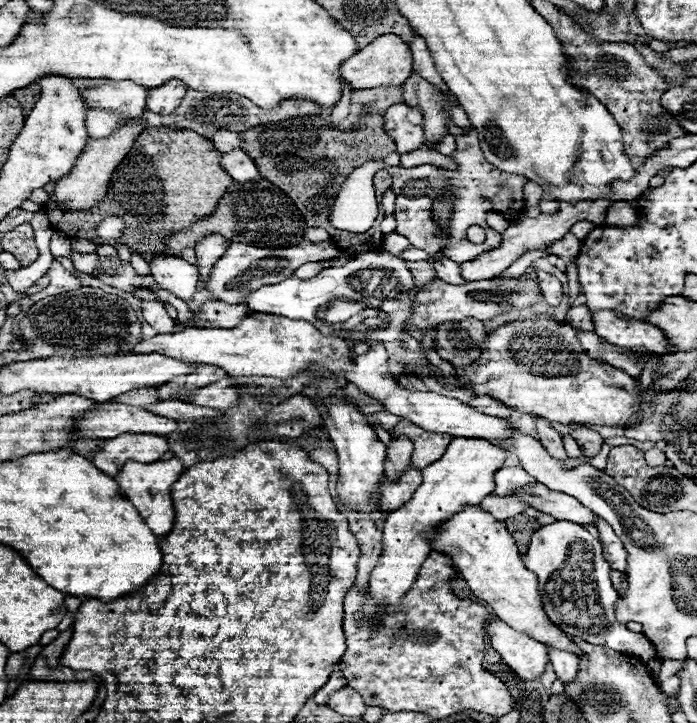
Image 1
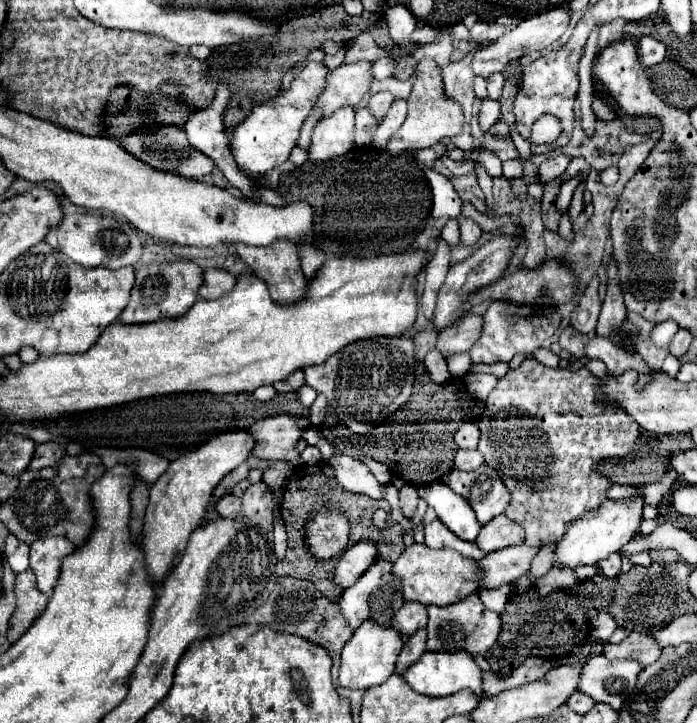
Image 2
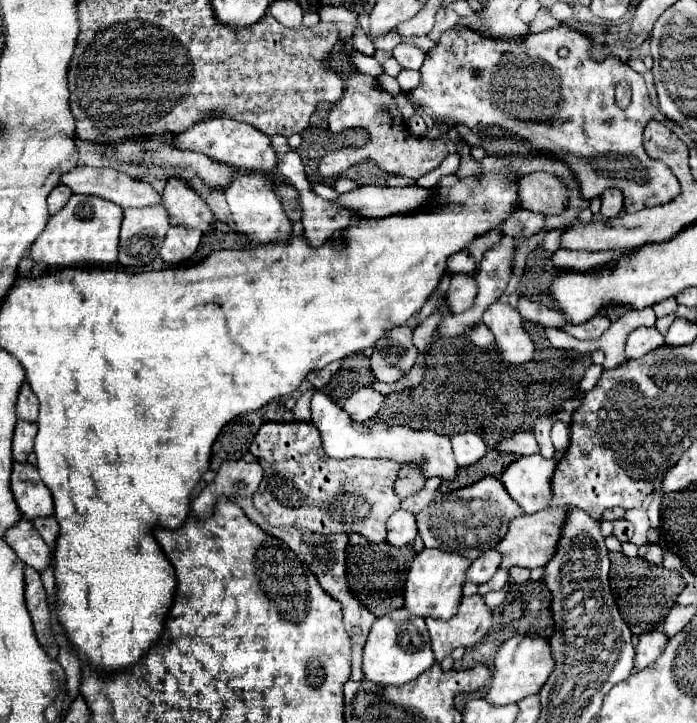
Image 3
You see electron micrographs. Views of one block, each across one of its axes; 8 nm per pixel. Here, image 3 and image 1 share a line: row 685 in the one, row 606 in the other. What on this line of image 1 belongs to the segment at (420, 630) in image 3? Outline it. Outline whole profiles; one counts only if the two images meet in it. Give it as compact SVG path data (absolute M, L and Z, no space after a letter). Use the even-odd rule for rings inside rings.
M452 438L450 446L448 446L448 452L436 462L436 464L430 464L428 468L422 470L422 484L418 486L418 490L412 494L412 498L408 500L408 504L404 504L402 508L394 510L394 512L388 512L388 518L384 522L384 530L382 530L382 554L376 562L376 566L372 568L370 572L370 598L376 600L378 604L382 604L384 608L386 606L394 606L394 608L400 608L402 606L402 600L406 598L408 590L412 588L412 584L416 582L418 578L418 572L424 564L424 560L428 558L428 554L432 552L432 538L436 536L436 532L440 530L440 526L456 516L458 512L462 512L462 508L466 506L478 506L486 496L492 494L494 490L494 472L502 468L502 462L506 458L506 450L498 448L498 446L492 446L488 440L482 440L482 438Z

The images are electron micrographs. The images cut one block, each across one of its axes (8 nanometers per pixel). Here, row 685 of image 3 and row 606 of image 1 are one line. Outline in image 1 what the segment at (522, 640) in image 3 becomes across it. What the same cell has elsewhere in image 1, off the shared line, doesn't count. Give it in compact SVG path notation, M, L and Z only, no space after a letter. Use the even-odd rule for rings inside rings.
M480 506L464 508L460 516L454 516L452 520L448 520L448 524L444 524L444 528L440 528L440 536L436 536L434 550L452 558L454 566L460 570L470 590L486 604L490 604L492 614L496 614L502 622L546 646L580 654L578 644L548 620L542 596L538 592L536 574L528 572L528 568L524 566L504 522L492 518Z

